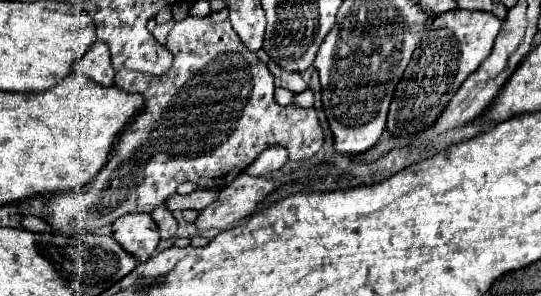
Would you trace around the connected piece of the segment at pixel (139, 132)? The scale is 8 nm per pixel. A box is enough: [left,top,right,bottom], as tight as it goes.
[42,16,324,236]

